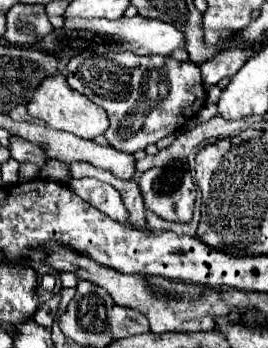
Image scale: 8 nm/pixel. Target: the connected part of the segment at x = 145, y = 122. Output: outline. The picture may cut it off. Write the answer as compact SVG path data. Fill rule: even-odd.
M108 52L100 56L74 56L68 66L68 84L106 110L110 126L104 132L110 146L122 152L138 152L148 144L182 128L206 102L200 66L166 56L138 56L132 52Z

